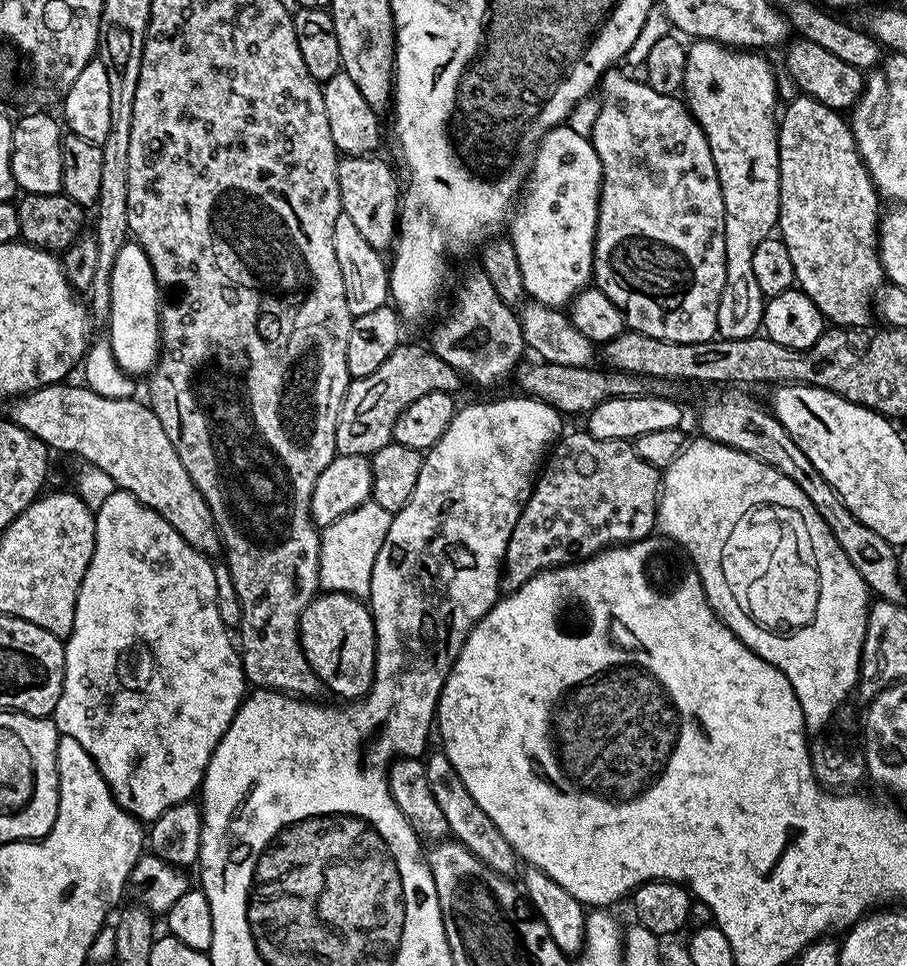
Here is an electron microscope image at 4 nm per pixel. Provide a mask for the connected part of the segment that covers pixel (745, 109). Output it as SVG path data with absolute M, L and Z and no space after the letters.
M693 39L687 45L686 78L682 89L683 99L688 105L688 111L702 126L706 138L710 142L710 154L714 154L714 166L718 170L718 182L722 186L722 202L724 203L724 221L726 222L726 286L722 286L722 294L718 302L717 333L723 338L750 338L761 331L764 323L764 306L766 297L764 291L754 279L754 250L758 250L758 242L777 231L780 222L780 142L778 139L778 108L776 112L776 76L772 68L763 60L763 55L752 50L737 50L727 43L718 40Z

